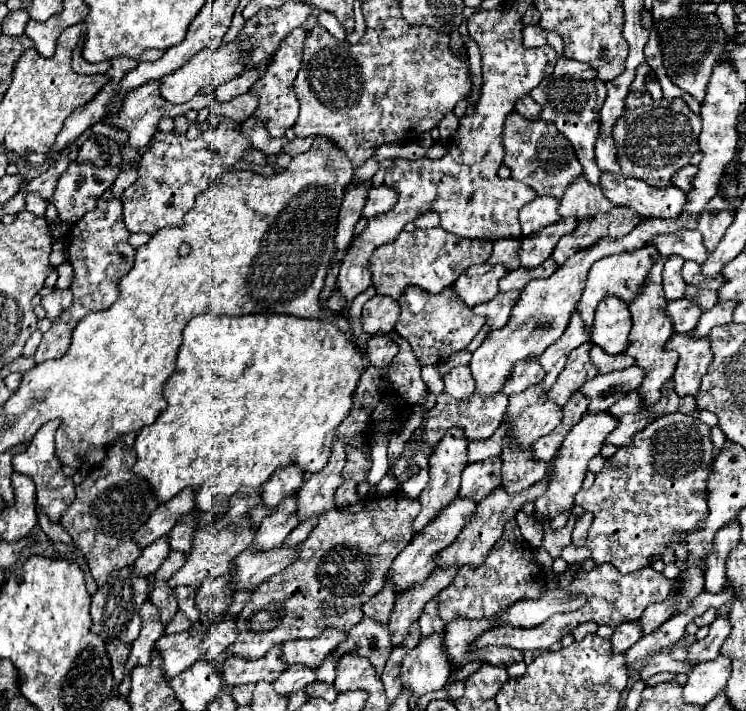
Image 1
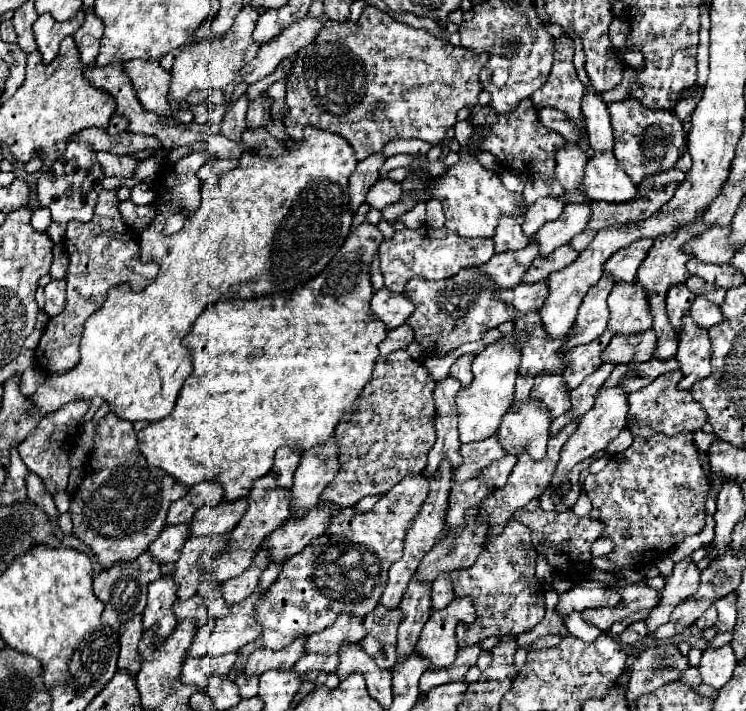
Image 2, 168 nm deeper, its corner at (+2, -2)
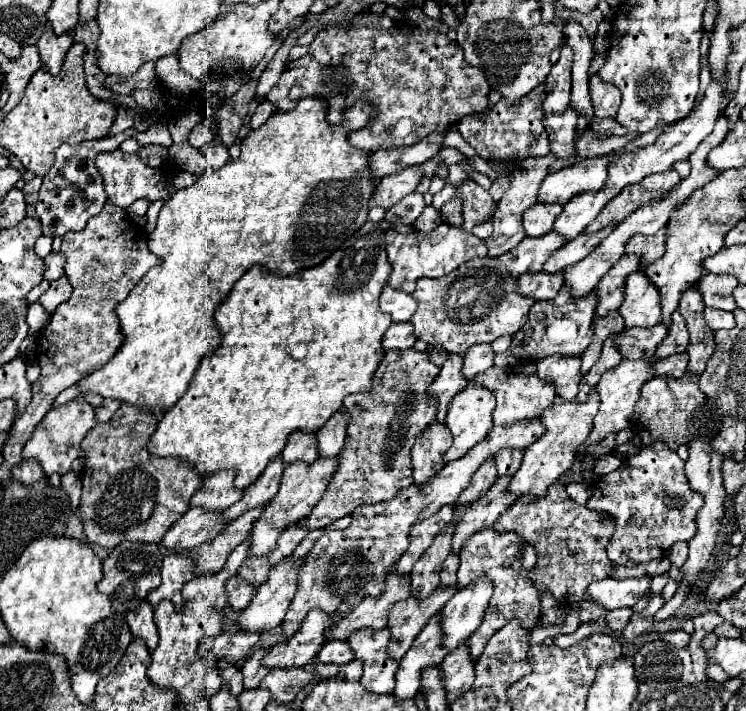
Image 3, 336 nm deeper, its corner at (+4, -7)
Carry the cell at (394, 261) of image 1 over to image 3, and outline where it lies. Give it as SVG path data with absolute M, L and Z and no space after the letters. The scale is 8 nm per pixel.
M440 223L430 233L412 231L406 235L398 235L392 229L388 229L386 231L386 253L388 253L388 263L392 267L388 285L402 293L412 293L420 277L444 277L470 259L486 257L488 255L486 251L488 249L486 249L484 239L472 233L460 231L460 227L452 227L448 223Z

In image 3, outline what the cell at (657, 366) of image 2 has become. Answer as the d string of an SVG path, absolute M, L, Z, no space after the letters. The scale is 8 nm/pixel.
M678 353L678 355L672 355L668 359L662 359L662 361L656 361L652 365L652 373L654 375L674 375L674 377L682 377L686 373L686 363L688 363L688 355L686 353Z

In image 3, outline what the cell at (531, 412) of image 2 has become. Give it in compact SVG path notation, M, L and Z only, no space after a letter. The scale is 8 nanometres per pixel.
M492 367L486 373L476 375L472 381L494 391L494 395L496 395L494 425L514 425L514 423L538 419L548 407L552 407L552 403L556 399L554 387L546 381L540 381L536 375L520 375L520 373L512 373L512 371L506 371L506 369Z

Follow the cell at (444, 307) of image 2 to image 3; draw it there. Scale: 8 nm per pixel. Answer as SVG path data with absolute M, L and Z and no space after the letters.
M492 257L472 259L438 279L418 279L412 297L418 303L410 319L414 337L456 355L464 355L472 345L492 343L502 335L514 335L528 321L528 309L534 303L534 299L518 295L516 279Z

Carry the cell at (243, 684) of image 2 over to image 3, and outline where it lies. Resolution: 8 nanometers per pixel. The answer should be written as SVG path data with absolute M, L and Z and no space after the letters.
M260 649L260 651L254 651L248 659L246 659L246 663L242 665L242 669L240 669L240 673L242 673L242 681L244 681L244 689L256 689L258 687L258 683L262 681L262 677L270 671L268 667L262 667L260 665L260 659L264 657L268 653L268 649Z

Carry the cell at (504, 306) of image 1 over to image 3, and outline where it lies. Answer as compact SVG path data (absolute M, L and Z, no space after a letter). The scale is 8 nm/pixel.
M534 273L534 275L522 275L518 279L518 291L520 295L528 295L536 301L554 299L560 287L564 285L562 273Z

